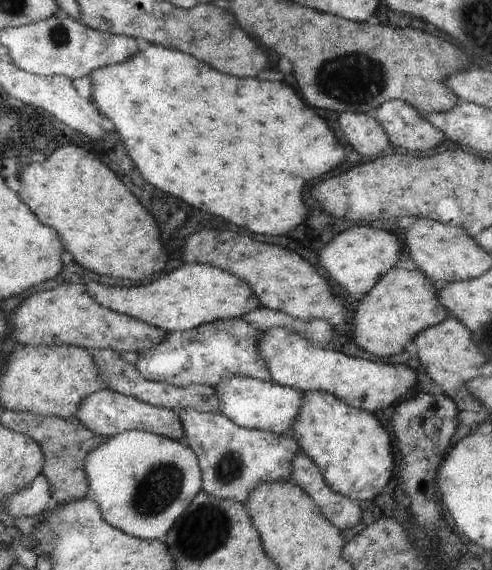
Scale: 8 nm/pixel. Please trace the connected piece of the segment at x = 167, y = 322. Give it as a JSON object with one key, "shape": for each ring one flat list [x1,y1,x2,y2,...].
{"shape":[[203,263,185,264,169,274,161,274,154,282,131,288,87,282,87,294,101,306,161,328,165,333,193,330,215,320,242,319,261,307,247,282,219,267]]}

